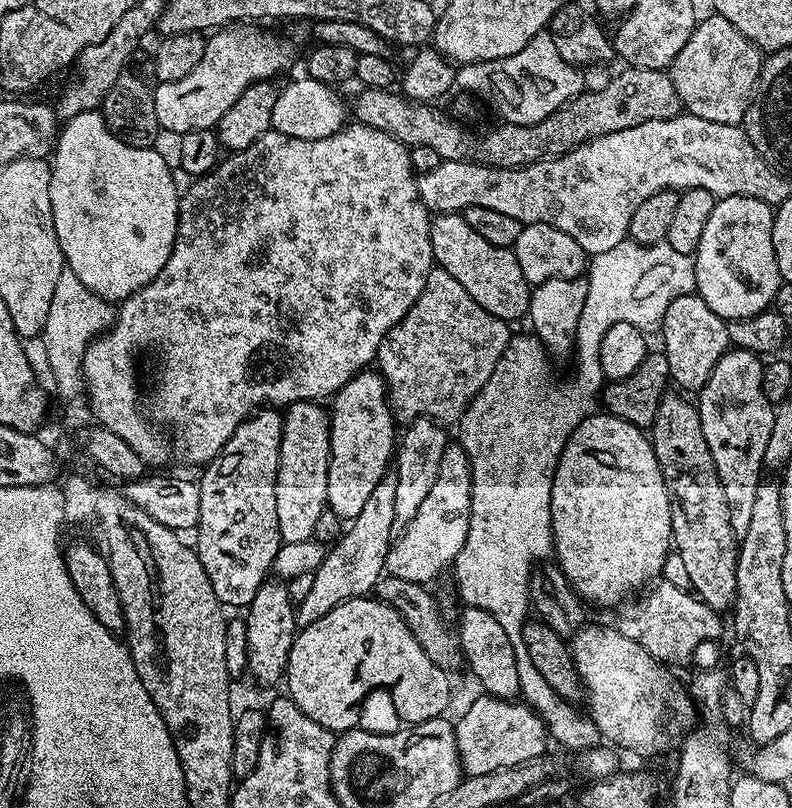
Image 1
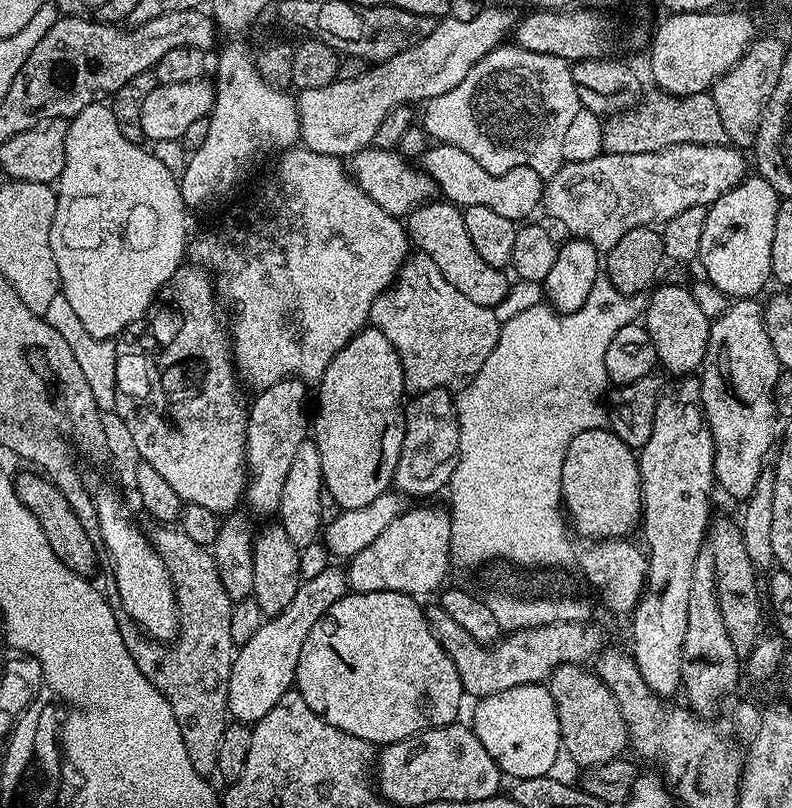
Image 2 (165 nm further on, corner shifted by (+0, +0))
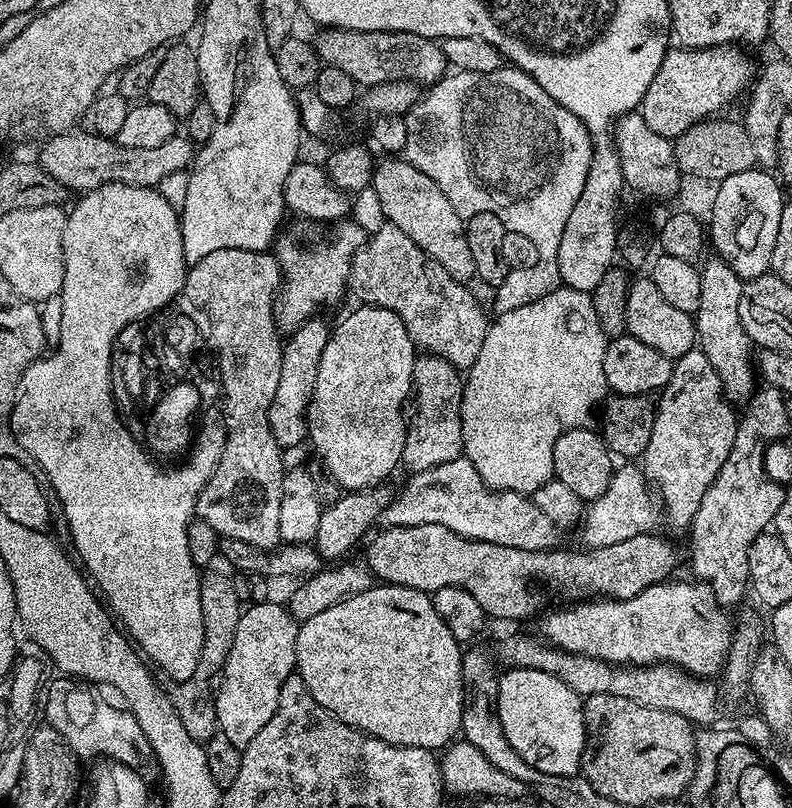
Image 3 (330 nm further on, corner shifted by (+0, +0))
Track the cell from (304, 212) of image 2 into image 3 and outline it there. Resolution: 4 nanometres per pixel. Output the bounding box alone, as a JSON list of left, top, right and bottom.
[274,222,366,330]

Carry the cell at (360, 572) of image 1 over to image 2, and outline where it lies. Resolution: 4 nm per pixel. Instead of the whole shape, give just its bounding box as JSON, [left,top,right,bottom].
[228,566,349,726]

